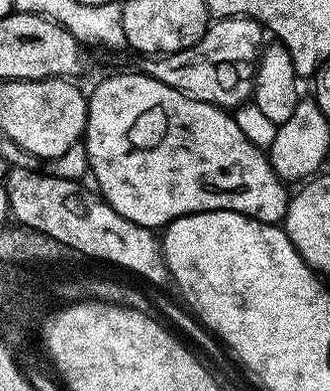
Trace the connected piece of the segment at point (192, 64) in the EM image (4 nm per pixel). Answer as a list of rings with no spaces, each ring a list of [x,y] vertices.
[[[221,17],[208,24],[205,35],[193,47],[182,49],[176,53],[151,55],[141,65],[142,72],[147,76],[197,99],[201,103],[215,105],[218,109],[234,111],[241,105],[246,105],[252,100],[255,87],[255,71],[259,63],[260,52],[265,45],[265,30],[259,22],[251,17]]]

